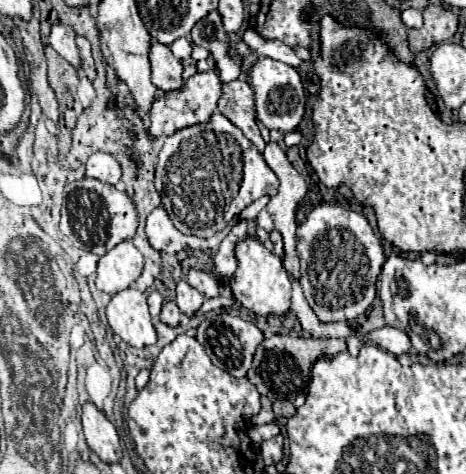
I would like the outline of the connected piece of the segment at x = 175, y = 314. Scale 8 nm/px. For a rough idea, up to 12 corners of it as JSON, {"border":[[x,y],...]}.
{"border":[[174,301],[164,303],[160,319],[178,327],[180,309]]}

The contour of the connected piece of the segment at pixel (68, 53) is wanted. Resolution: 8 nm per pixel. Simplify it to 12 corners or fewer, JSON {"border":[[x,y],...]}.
{"border":[[64,23],[52,25],[50,45],[80,69],[76,33]]}

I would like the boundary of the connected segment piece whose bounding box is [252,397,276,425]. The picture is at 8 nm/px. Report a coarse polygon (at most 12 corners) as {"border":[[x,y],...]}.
{"border":[[262,397],[262,411],[252,417],[252,423],[274,423],[272,401]]}

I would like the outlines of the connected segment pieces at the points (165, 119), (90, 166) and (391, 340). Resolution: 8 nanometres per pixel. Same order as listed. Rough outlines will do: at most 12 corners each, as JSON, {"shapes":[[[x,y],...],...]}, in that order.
{"shapes":[[[196,73],[182,91],[160,93],[150,109],[150,135],[172,135],[208,123],[222,81]],[[94,153],[86,177],[116,185],[122,165],[112,153]],[[396,327],[368,333],[372,345],[400,357],[412,349]]]}

